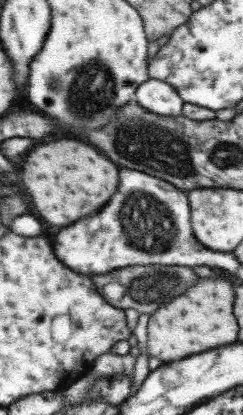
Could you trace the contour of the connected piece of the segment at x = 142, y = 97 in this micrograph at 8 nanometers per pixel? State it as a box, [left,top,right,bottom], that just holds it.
[133,77,184,117]

